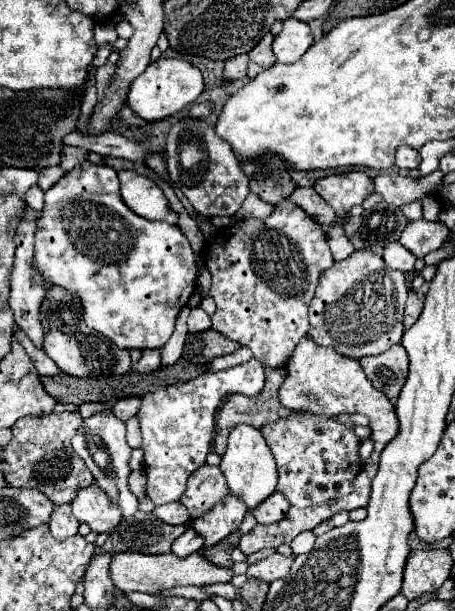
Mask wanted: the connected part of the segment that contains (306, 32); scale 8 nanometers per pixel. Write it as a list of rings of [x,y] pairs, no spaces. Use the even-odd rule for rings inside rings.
[[[288,18],[284,20],[282,32],[274,38],[272,52],[276,56],[276,62],[296,62],[312,46],[312,42],[314,38],[308,24],[296,18]]]

